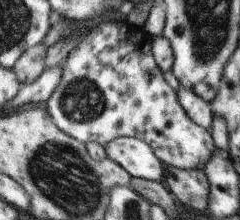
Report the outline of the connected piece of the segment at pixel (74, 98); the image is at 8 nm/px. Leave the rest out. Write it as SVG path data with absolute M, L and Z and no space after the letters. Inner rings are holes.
M57 18L43 44L51 48L65 38L77 38L77 44L62 64L61 82L51 98L46 100L52 118L65 134L72 135L83 144L99 142L101 146L115 138L135 137L148 144L165 167L173 166L179 170L204 168L216 149L212 134L193 122L183 110L181 102L177 100L177 92L169 86L164 73L155 62L151 38L143 28L124 21L101 22L93 30L77 30L77 20Z

